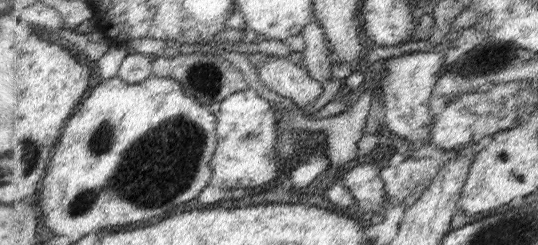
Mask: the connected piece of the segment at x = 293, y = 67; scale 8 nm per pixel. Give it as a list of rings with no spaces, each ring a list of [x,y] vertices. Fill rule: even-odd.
[[[277,56],[273,61],[265,63],[261,67],[261,84],[303,108],[318,102],[326,92],[323,82],[315,80],[308,67],[293,61],[291,56]]]

